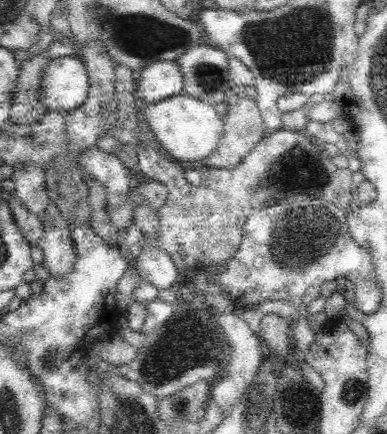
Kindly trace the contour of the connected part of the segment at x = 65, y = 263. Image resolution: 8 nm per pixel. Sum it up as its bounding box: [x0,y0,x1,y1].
[38,216,77,278]

